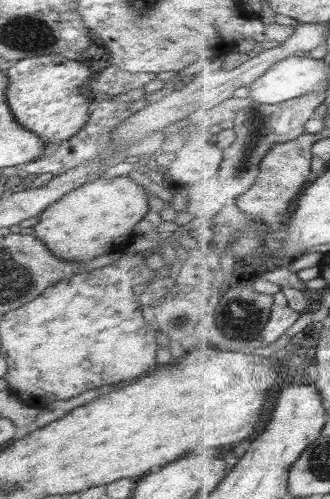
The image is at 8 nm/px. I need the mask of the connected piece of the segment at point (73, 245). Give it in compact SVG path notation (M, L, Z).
M127 175L91 179L66 193L61 199L52 203L44 212L40 213L40 222L33 227L33 234L47 246L47 249L57 259L70 263L88 263L99 255L113 252L116 245L132 239L136 225L151 211L149 209L151 195L147 190L146 187L134 182Z

